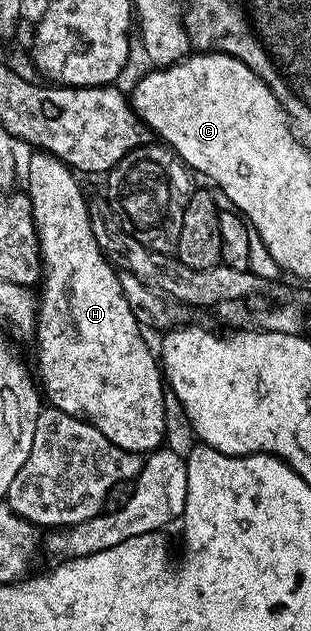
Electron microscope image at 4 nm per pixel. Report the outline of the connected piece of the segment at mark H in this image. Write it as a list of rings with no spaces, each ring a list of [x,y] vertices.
[[[37,150],[28,159],[26,194],[36,218],[42,260],[42,286],[40,295],[38,291],[34,324],[36,359],[40,362],[38,379],[51,406],[83,416],[122,449],[151,453],[165,442],[163,397],[166,383],[162,378],[162,367],[157,356],[156,359],[152,356],[144,340],[145,332],[127,304],[117,268],[100,249],[100,240],[92,226],[89,200],[84,200],[84,191],[76,186],[75,178],[71,167],[47,151]]]

